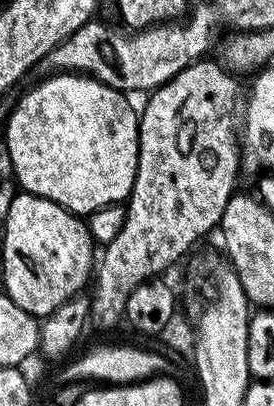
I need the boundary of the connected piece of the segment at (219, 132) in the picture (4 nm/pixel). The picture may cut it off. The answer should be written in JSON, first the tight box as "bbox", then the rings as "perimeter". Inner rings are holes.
{"bbox":[90,57,242,331],"perimeter":[[[205,57],[198,63],[191,63],[182,73],[175,75],[170,81],[166,81],[161,87],[156,88],[147,96],[148,104],[145,105],[144,111],[139,112],[140,121],[140,148],[138,149],[138,169],[134,177],[132,193],[126,200],[128,212],[126,213],[126,225],[122,225],[122,230],[118,232],[118,237],[110,241],[103,248],[104,256],[99,256],[98,266],[94,271],[94,283],[96,279],[96,288],[90,291],[90,302],[92,304],[92,314],[90,316],[91,326],[94,328],[101,327],[102,330],[108,331],[111,327],[116,327],[124,319],[124,310],[126,301],[130,301],[130,293],[138,289],[147,279],[155,279],[163,276],[167,267],[172,267],[203,235],[208,235],[217,230],[220,225],[222,213],[226,213],[226,205],[230,197],[237,190],[236,178],[242,175],[242,147],[238,142],[238,107],[236,111],[236,98],[240,95],[240,83],[232,76],[233,72],[225,67],[223,62],[215,61],[211,63],[211,58]]]}

